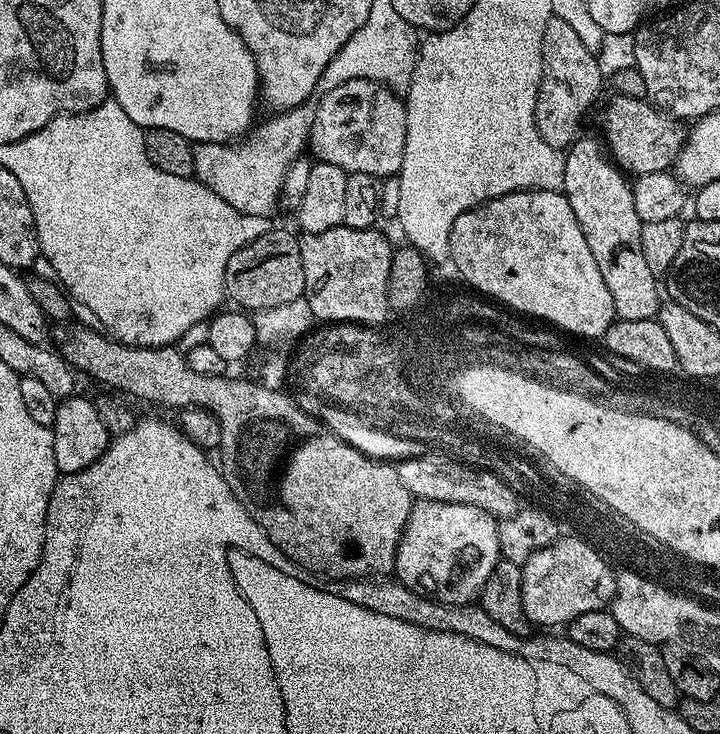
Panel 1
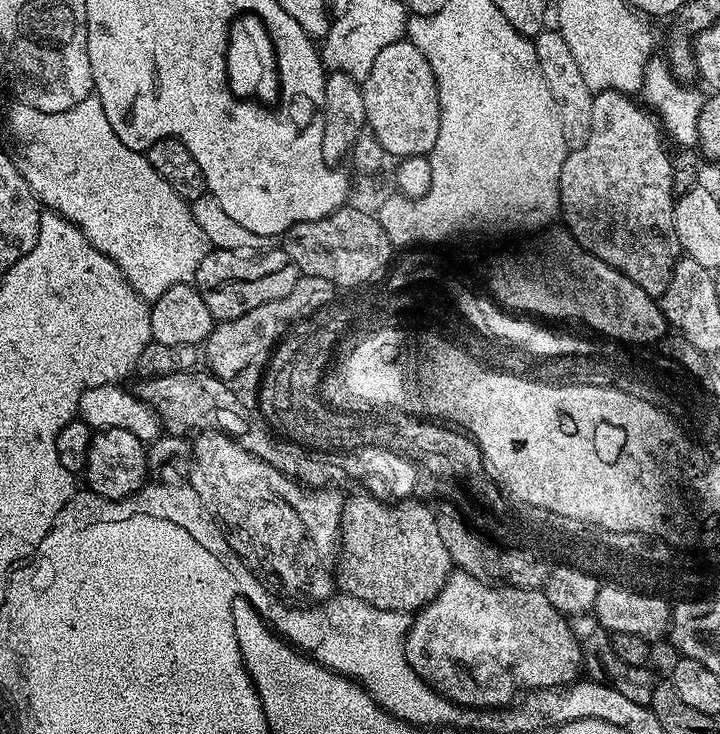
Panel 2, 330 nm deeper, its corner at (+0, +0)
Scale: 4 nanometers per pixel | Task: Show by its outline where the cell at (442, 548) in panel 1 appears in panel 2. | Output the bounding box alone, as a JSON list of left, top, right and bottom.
[402,570,582,710]

